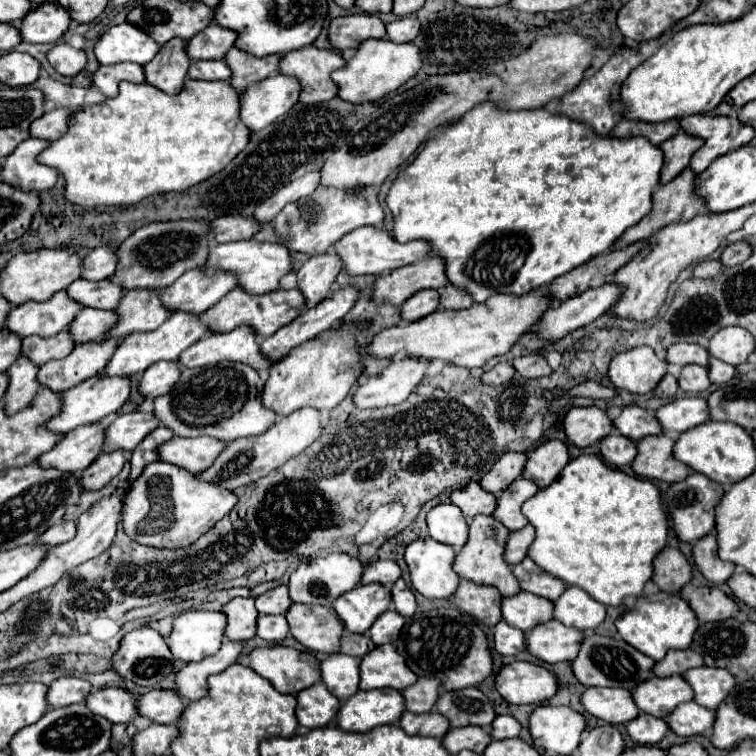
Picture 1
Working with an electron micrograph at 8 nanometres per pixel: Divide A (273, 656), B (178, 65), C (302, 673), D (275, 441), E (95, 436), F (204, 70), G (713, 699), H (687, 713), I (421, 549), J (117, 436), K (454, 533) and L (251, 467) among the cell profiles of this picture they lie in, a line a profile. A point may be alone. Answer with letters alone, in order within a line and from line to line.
A C
B
D L
E
F
G
H
I
J
K

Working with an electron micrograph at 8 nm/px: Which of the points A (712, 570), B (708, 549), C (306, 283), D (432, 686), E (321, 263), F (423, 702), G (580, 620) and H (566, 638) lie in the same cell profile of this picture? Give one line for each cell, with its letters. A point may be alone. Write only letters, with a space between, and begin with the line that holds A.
A B
C E
D F
G
H

